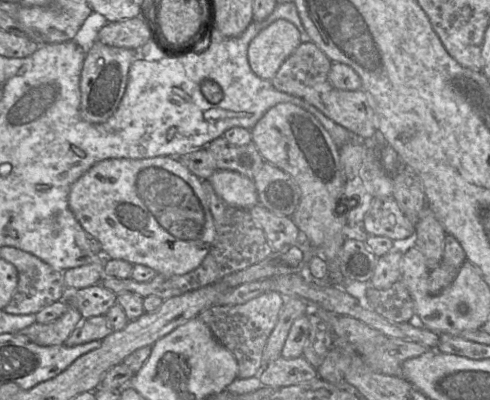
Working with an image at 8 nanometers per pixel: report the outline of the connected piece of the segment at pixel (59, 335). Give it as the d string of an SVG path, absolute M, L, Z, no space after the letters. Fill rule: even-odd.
M68 304L66 312L58 319L45 324L34 322L17 334L24 334L40 346L62 345L82 320L78 309Z

